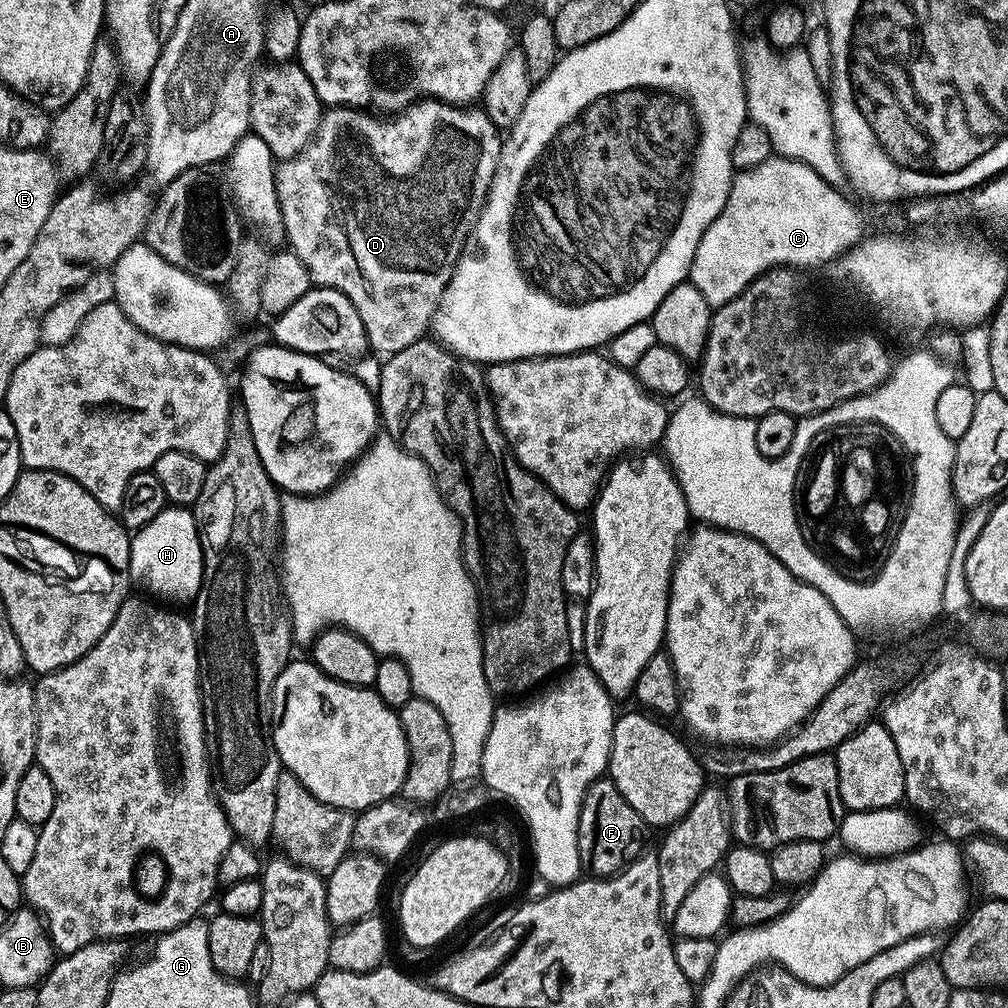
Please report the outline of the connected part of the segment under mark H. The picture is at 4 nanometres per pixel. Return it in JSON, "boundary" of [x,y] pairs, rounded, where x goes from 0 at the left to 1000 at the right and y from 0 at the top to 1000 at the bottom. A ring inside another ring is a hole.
{"boundary":[[[168,502],[149,522],[131,532],[131,574],[156,596],[171,601],[193,597],[202,576],[202,547],[194,513],[188,505]]]}

